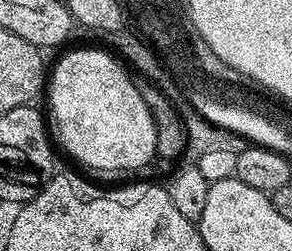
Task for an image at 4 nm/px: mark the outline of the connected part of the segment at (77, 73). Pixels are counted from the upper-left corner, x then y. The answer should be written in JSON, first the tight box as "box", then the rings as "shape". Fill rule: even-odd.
{"box":[50,50,156,170],"shape":[[[71,50],[56,64],[52,74],[50,71],[50,117],[53,119],[53,130],[57,135],[58,145],[60,142],[67,149],[68,156],[76,158],[81,165],[88,166],[91,170],[139,170],[142,166],[149,165],[151,158],[156,157],[155,121],[145,104],[142,89],[131,83],[130,76],[119,67],[120,59],[114,53],[111,54]]]}

